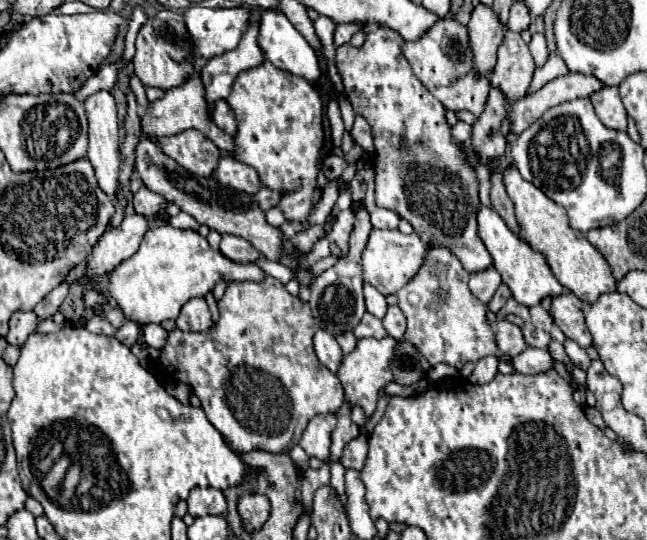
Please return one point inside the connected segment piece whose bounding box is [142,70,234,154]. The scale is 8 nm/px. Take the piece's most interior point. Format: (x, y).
(183, 107)

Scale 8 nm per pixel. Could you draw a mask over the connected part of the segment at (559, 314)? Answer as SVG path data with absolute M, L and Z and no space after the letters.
M560 294L552 298L550 314L554 318L554 324L566 334L566 338L578 342L582 348L588 348L592 344L592 336L586 328L582 306L582 300L574 294Z

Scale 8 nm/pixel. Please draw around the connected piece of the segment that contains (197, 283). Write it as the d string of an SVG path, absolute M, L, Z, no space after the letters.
M160 224L152 230L146 232L138 252L124 260L116 270L110 272L110 280L108 280L108 294L116 300L118 308L124 312L128 322L134 322L138 328L146 326L146 324L162 324L164 320L176 320L176 316L180 314L180 308L196 296L206 296L214 284L218 280L228 280L228 282L242 282L242 280L254 280L260 282L266 274L252 262L252 264L234 264L232 260L224 258L220 252L212 250L206 242L206 238L202 238L198 232L194 230L178 230L172 228L168 224Z

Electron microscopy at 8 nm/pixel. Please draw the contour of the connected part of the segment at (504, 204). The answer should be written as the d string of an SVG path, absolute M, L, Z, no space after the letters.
M494 172L494 174L492 174L490 200L492 200L492 208L500 214L500 218L506 222L506 226L508 226L516 236L520 236L520 228L518 228L518 222L516 222L516 218L514 218L514 204L512 204L512 200L508 198L508 194L506 194L506 190L504 190L502 174L500 174L500 172Z

